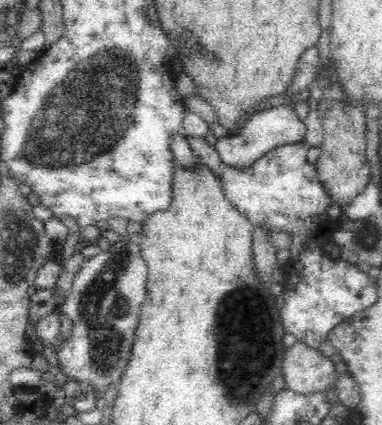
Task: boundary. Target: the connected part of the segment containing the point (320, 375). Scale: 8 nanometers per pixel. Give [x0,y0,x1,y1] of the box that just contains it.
[281,340,338,395]

